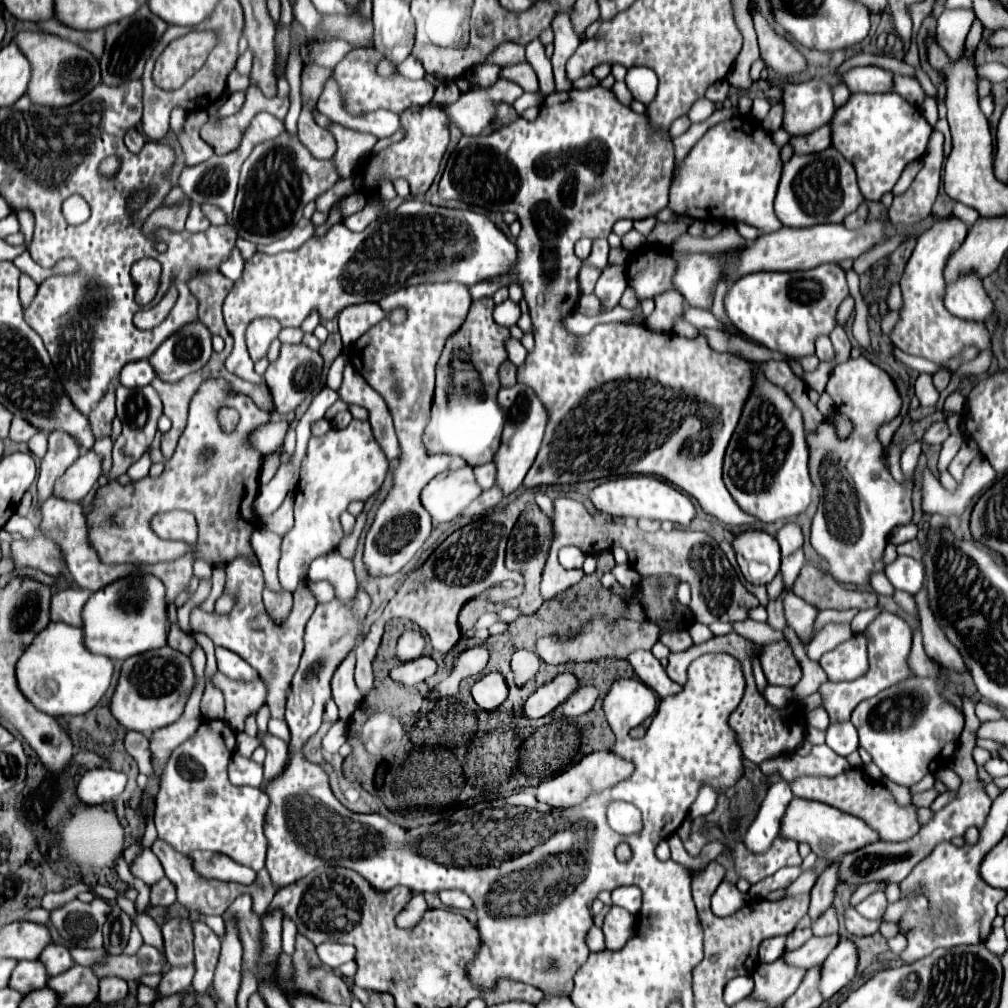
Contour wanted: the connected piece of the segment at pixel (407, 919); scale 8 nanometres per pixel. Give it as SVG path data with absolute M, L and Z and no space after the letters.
M414 894L412 900L402 908L402 912L396 916L396 926L404 928L404 930L412 930L424 916L424 912L428 910L426 900L422 894Z

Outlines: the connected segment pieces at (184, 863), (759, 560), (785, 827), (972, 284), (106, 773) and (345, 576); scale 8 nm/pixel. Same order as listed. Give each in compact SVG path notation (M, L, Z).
M156 838L156 842L152 844L152 852L160 858L166 876L170 878L170 882L176 886L178 890L178 902L184 904L190 912L190 920L198 920L198 914L224 914L228 910L228 906L246 890L246 886L238 886L236 882L220 882L220 880L202 880L200 876L196 876L196 872L192 868L192 862L184 854L178 854L170 844L166 844L164 840Z
M746 530L732 540L742 574L752 584L768 584L780 570L780 546L762 530Z
M792 798L786 814L780 820L780 838L788 838L794 842L804 842L812 848L812 852L818 858L828 858L828 860L836 860L844 854L850 854L854 850L864 848L866 844L876 842L876 832L872 832L872 828L868 828L868 824L864 824L860 818L856 820L856 816L850 816L846 812L840 812L828 804L816 802L816 800L804 800L804 798Z
M974 274L962 276L958 282L948 284L944 304L954 316L972 322L988 320L994 310L994 304L982 288L980 278L976 278Z
M110 768L86 770L78 782L78 798L84 804L104 804L116 800L116 796L126 786L126 774Z
M338 550L316 558L310 566L308 578L310 580L328 580L334 586L336 600L340 600L342 604L348 604L356 598L358 582L354 576L354 566L348 558L340 556Z

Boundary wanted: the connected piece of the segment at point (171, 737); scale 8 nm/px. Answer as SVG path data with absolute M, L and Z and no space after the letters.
M196 648L192 654L192 666L194 666L194 674L196 674L196 682L192 688L192 694L186 702L186 710L180 716L180 720L176 720L170 726L164 726L156 732L152 732L150 736L150 750L154 756L154 772L156 778L160 778L160 768L166 762L168 754L172 752L172 748L176 748L180 742L184 742L186 738L192 736L192 732L196 730L196 726L202 722L202 714L200 714L200 700L204 694L204 686L206 686L206 678L204 678L204 666L206 666L206 656L202 648Z

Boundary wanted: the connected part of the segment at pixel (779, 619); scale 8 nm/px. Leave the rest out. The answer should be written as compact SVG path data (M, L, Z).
M782 594L776 598L776 600L770 600L768 602L768 620L766 622L774 622L774 628L776 630L782 630L782 628L786 628L788 626L788 622L786 622L786 616L784 616L784 602L782 602Z

